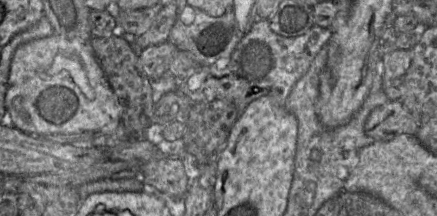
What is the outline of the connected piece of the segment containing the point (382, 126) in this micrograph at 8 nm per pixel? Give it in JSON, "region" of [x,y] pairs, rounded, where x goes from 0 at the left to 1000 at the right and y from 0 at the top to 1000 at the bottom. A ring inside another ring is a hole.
{"region":[[[890,468],[847,523],[833,602],[858,648],[886,653],[913,625],[950,630],[954,583],[918,468]]]}

